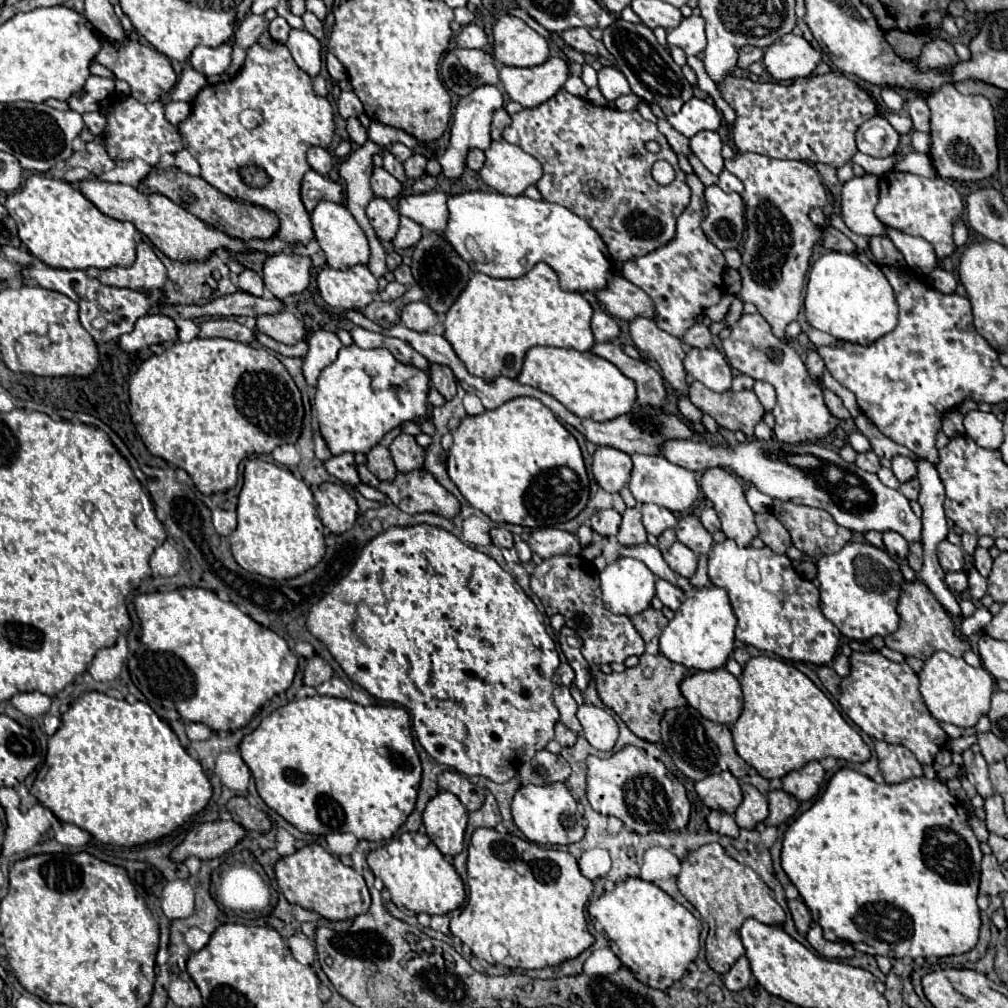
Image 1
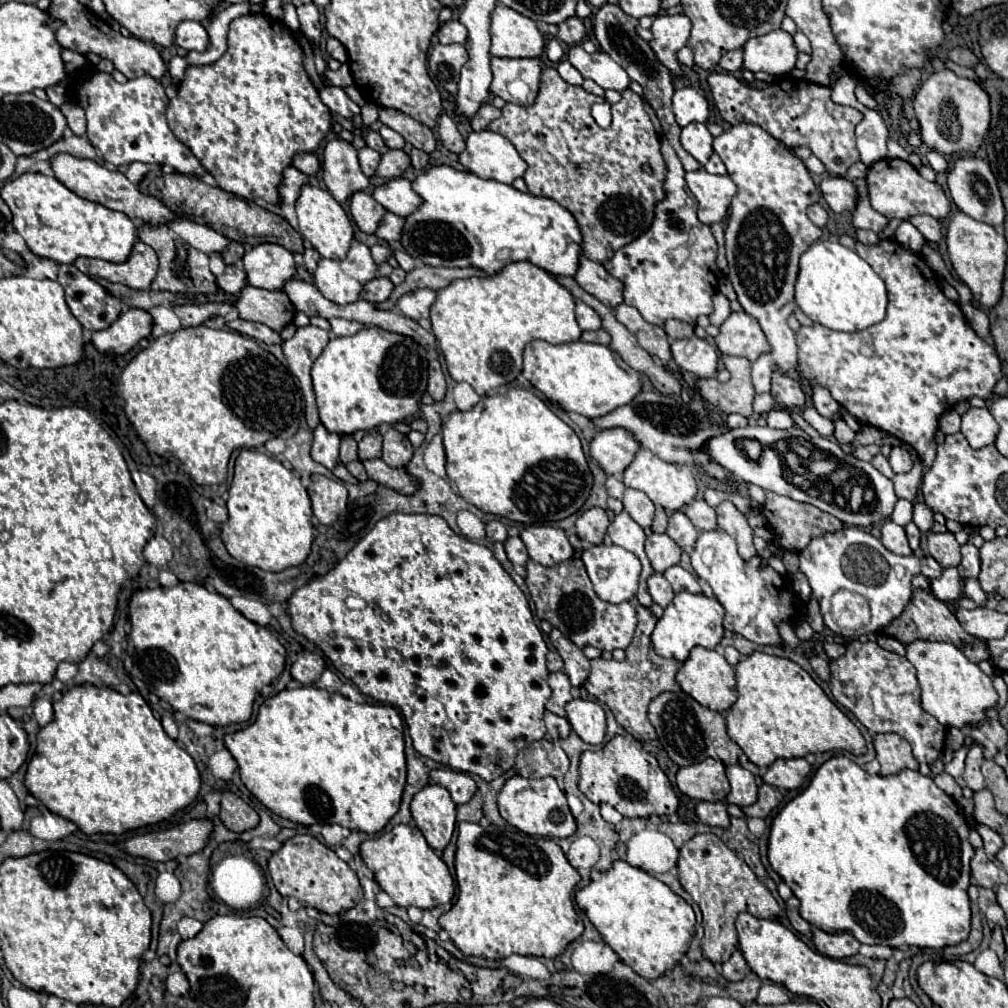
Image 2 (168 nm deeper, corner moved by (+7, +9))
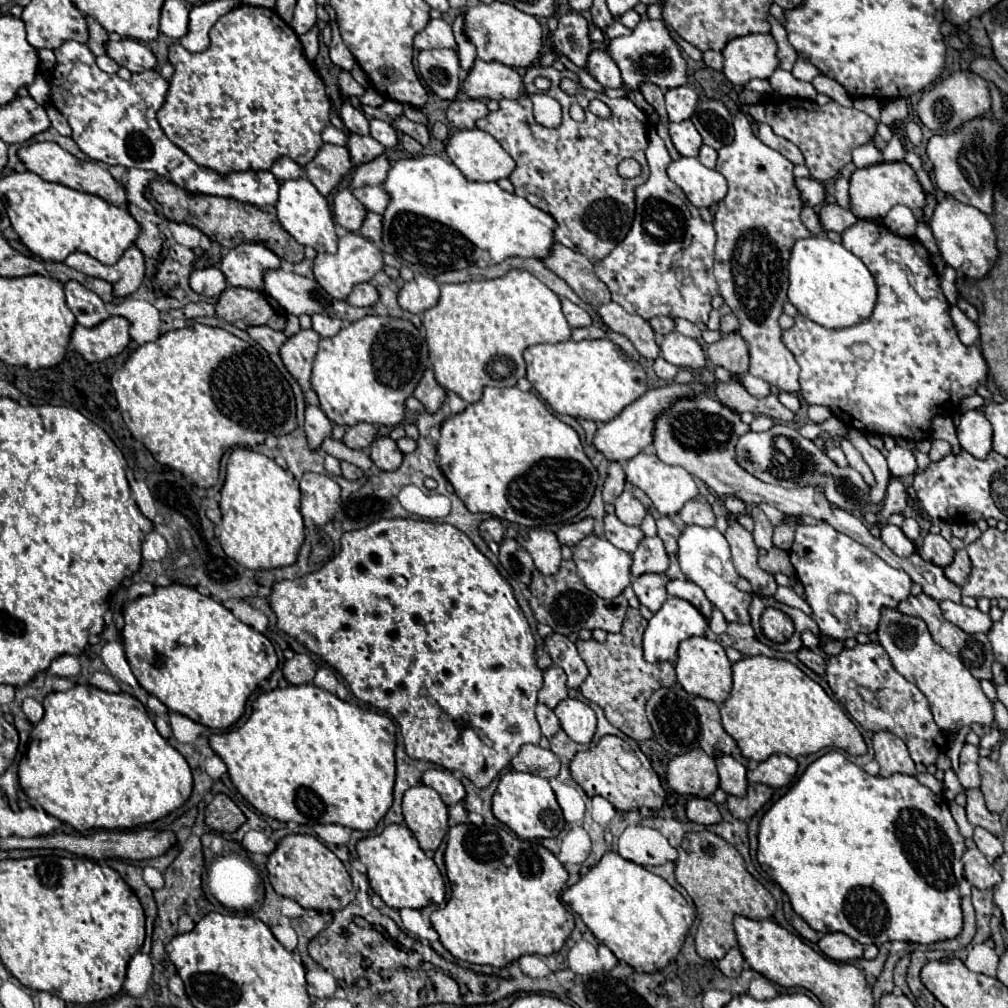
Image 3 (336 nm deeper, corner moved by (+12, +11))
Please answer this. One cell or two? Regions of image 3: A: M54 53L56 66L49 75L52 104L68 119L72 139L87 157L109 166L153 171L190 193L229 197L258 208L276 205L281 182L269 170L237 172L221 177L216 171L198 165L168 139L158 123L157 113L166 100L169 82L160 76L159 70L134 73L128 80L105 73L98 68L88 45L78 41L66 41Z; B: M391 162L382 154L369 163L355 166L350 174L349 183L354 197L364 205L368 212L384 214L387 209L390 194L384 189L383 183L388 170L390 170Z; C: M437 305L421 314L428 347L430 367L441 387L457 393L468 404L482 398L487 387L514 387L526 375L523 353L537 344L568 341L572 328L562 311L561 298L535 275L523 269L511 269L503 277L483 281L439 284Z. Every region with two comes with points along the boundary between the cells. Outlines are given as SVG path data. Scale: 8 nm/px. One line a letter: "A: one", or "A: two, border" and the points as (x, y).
A: one
B: two, border (382, 185), (373, 184), (351, 188)
C: one

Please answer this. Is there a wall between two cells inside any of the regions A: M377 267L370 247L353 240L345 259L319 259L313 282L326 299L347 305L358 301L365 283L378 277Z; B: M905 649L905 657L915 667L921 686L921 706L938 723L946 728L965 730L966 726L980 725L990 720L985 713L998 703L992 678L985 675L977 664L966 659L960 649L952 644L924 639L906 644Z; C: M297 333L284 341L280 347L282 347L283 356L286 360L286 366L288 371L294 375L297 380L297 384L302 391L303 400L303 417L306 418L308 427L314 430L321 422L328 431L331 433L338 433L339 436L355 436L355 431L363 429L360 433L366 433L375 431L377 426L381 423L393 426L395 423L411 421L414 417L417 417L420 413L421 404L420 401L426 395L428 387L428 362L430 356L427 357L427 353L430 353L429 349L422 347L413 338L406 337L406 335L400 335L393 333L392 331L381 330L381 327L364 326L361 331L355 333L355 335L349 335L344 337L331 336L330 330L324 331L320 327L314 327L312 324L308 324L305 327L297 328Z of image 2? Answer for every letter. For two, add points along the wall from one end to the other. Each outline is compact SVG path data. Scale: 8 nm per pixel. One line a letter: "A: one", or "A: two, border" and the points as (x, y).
A: one
B: one
C: two, border (331, 336), (314, 361), (310, 371), (320, 421)

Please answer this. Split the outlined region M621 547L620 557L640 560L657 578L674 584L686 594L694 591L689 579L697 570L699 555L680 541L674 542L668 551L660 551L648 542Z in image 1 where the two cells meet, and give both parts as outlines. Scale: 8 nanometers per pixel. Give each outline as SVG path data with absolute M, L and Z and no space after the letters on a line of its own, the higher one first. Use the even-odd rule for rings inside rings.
M677 541L670 546L668 551L663 551L663 558L673 572L690 579L697 570L699 555L696 555L693 551L689 551L688 547Z
M645 542L621 547L620 557L631 557L640 560L657 578L663 578L663 580L674 584L686 594L692 594L692 591L694 591L689 579L680 576L668 567L666 560L663 558L663 551L660 551L656 546Z

